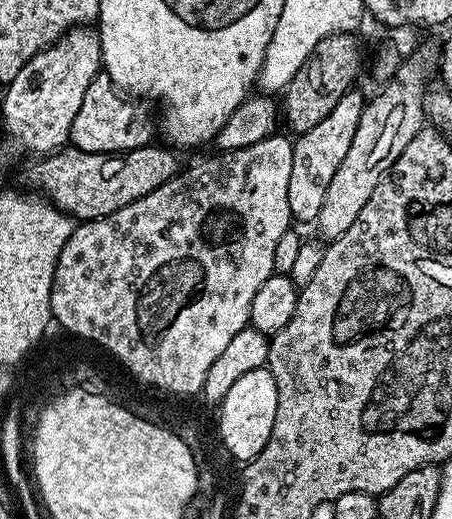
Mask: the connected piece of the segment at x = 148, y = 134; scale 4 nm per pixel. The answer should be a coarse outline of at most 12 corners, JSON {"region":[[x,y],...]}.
{"region":[[96,74],[69,143],[123,154],[153,141],[143,108]]}

